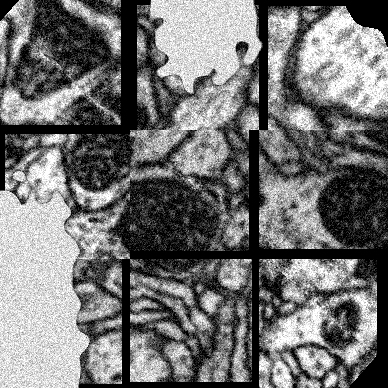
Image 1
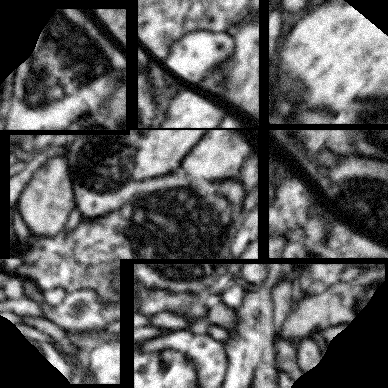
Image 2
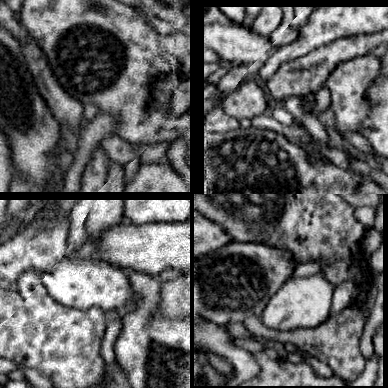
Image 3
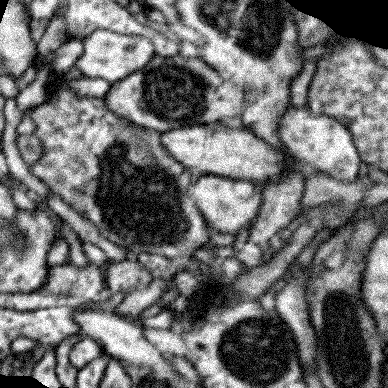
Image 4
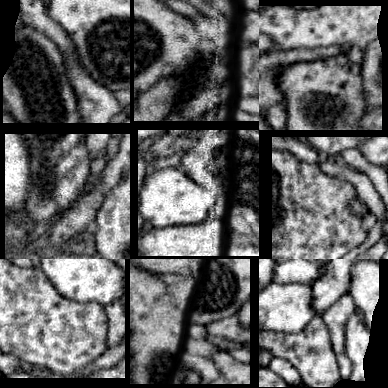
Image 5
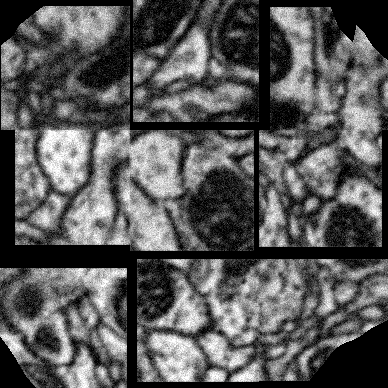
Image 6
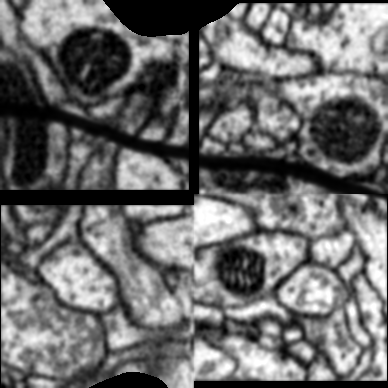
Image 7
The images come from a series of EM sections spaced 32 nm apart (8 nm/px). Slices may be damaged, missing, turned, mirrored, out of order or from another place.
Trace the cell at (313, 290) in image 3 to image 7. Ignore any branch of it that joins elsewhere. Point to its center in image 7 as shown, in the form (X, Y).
(314, 290)

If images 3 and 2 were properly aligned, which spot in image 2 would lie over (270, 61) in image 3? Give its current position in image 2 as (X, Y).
(271, 308)

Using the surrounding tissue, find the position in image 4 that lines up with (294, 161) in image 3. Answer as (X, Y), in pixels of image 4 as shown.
(96, 207)

